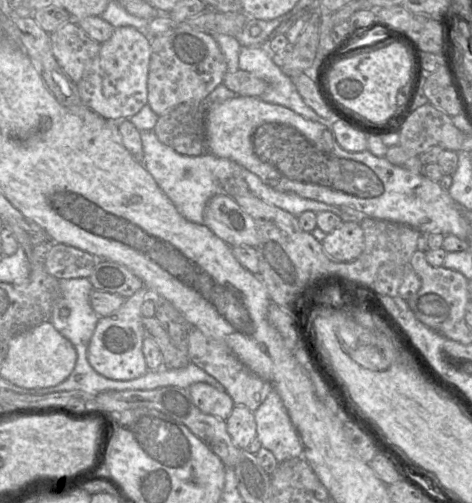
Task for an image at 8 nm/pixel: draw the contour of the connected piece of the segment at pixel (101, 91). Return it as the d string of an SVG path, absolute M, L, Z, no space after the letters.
M122 26L101 44L99 54L92 61L83 78L77 83L83 104L101 117L122 121L136 115L148 104L148 73L151 39L135 27Z

